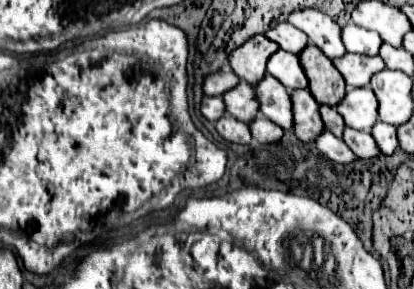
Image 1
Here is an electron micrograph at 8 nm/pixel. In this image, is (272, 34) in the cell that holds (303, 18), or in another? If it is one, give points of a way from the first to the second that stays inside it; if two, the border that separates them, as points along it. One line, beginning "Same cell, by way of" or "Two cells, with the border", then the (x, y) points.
Two cells, with the border (287, 21), (288, 23), (290, 23), (290, 25), (297, 27), (300, 31), (303, 31), (303, 34), (307, 35), (307, 38), (309, 39), (309, 44)

